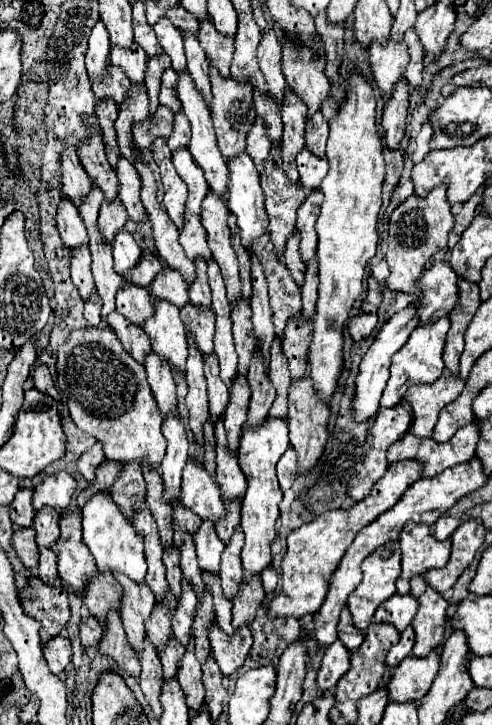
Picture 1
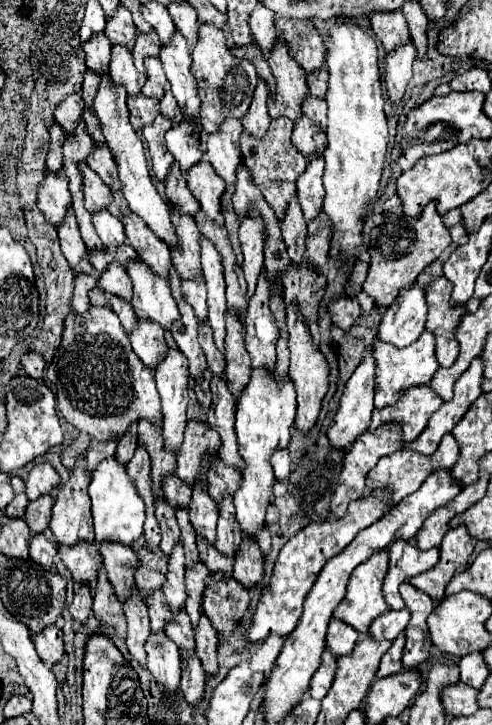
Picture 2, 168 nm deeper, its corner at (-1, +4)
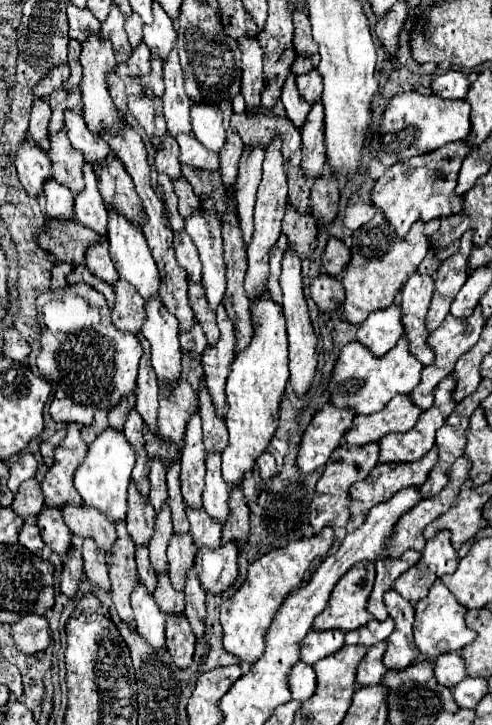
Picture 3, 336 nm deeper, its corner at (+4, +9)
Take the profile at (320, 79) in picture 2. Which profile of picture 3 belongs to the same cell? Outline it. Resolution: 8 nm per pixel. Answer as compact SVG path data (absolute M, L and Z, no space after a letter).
M315 54L315 56L309 56L309 58L297 56L297 60L295 60L295 64L293 64L291 72L293 72L295 76L301 76L301 74L307 74L307 72L315 70L317 66L319 66L319 54Z

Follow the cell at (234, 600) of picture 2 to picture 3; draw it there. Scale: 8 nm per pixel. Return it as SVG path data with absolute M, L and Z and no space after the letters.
M235 544L221 546L219 552L211 552L211 548L199 548L195 556L195 572L205 592L217 596L233 586L233 582L239 578L237 554L239 548L235 548Z

